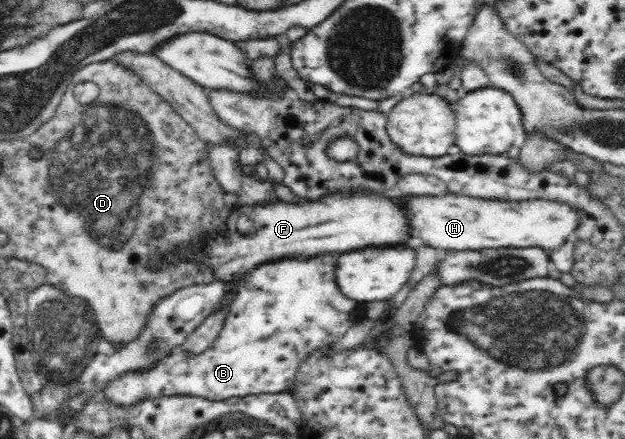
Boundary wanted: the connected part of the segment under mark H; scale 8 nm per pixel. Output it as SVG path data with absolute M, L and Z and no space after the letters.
M437 196L437 198L407 198L403 202L411 236L419 238L437 250L487 250L487 248L538 247L547 252L558 250L567 240L573 239L579 224L579 212L564 202L545 198L513 202L501 198L477 196Z

